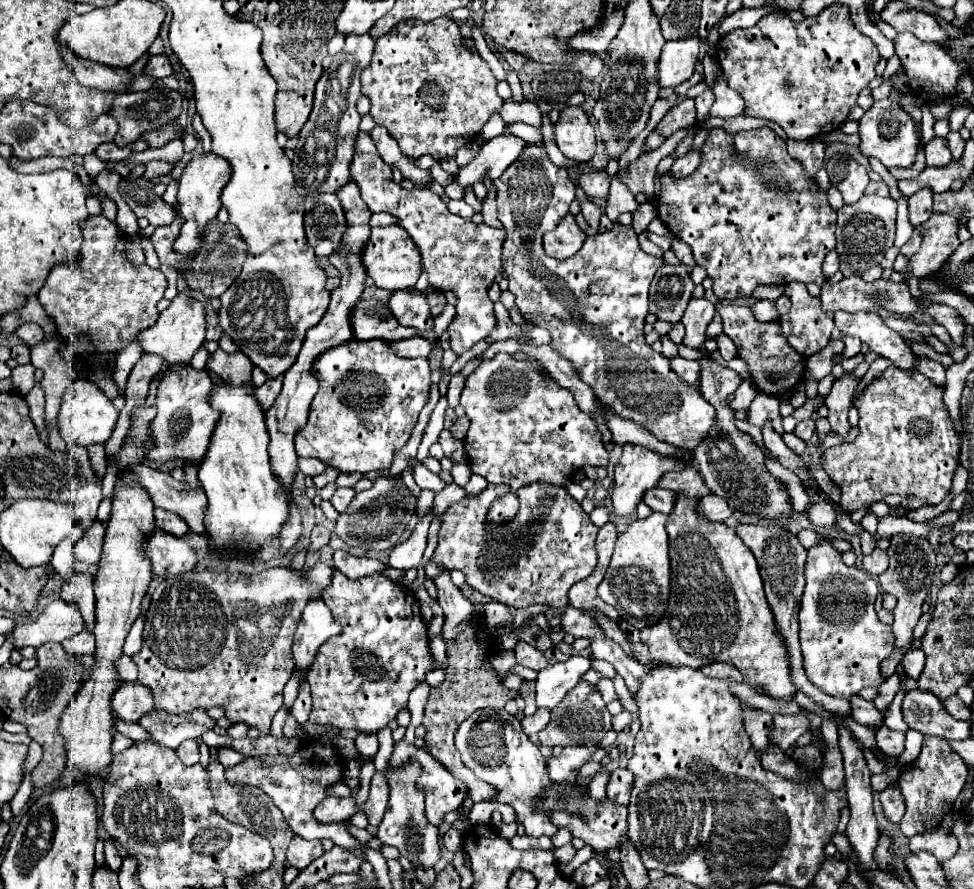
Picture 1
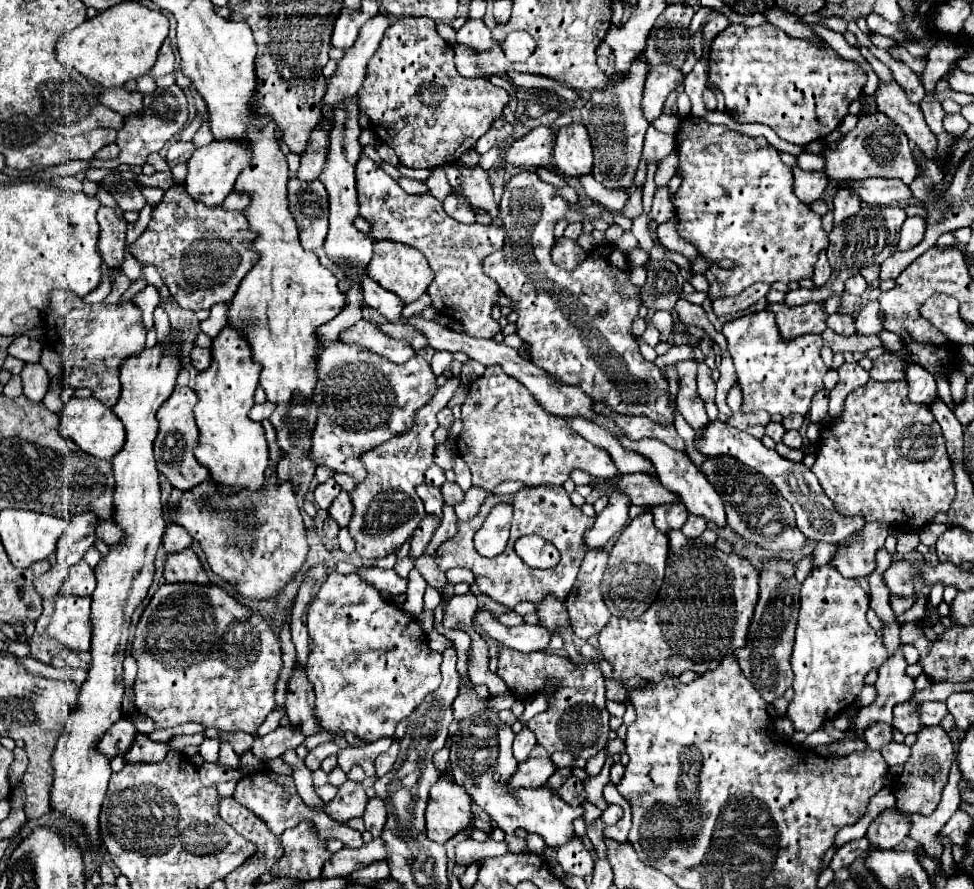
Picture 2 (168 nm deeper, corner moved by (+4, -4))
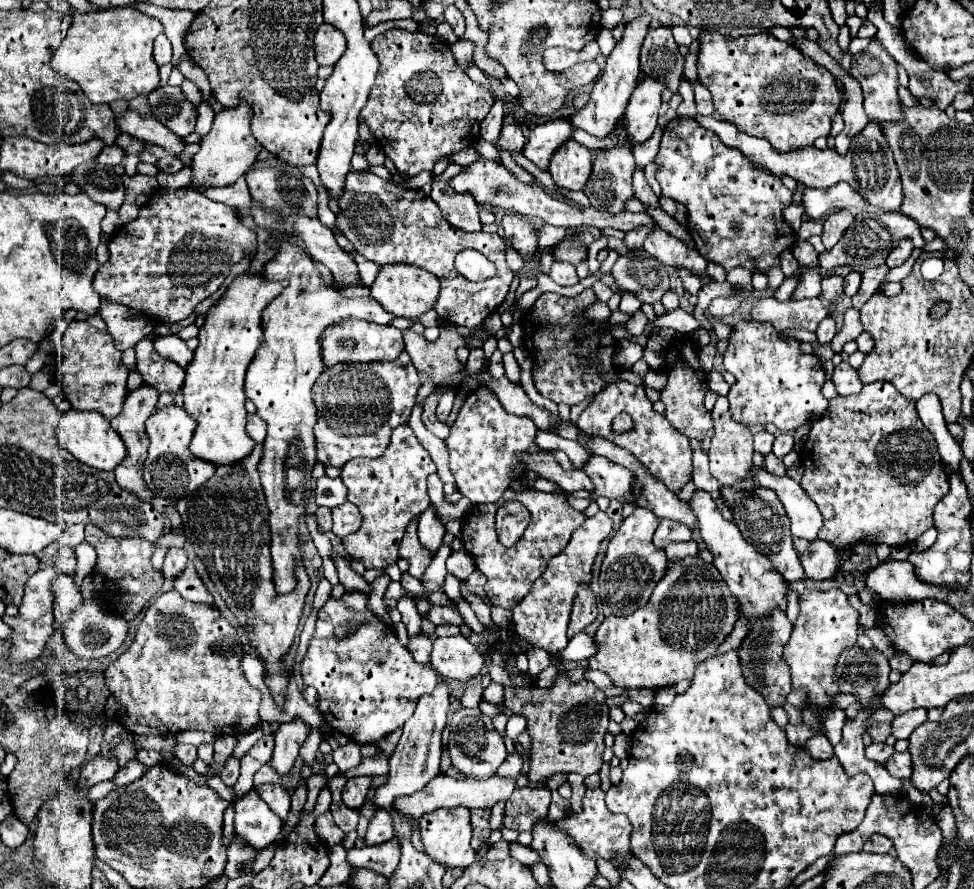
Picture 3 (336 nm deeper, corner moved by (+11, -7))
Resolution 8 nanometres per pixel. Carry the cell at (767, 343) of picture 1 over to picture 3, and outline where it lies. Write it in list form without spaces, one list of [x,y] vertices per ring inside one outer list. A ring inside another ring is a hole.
[[[749,320],[733,326],[723,358],[725,370],[735,376],[727,398],[731,416],[737,422],[745,426],[773,422],[779,430],[795,430],[809,416],[825,412],[827,400],[821,394],[825,374],[819,358],[805,354],[797,338],[781,336],[771,324]]]

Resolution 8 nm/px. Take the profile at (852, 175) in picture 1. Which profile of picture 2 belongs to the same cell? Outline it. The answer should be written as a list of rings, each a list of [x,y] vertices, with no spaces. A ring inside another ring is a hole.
[[[838,189],[836,197],[834,197],[834,225],[838,225],[840,221],[856,215],[860,211],[860,201],[856,197],[856,193],[850,193],[850,189]]]

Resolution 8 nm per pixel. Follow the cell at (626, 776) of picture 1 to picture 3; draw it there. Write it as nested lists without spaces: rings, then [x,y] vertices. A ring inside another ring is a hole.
[[[601,788],[587,790],[585,796],[583,796],[583,810],[579,814],[567,814],[561,822],[557,822],[557,826],[565,828],[587,856],[599,854],[599,856],[609,860],[611,852],[627,852],[629,850],[631,824],[629,824],[625,814],[613,814],[607,808],[605,792]]]

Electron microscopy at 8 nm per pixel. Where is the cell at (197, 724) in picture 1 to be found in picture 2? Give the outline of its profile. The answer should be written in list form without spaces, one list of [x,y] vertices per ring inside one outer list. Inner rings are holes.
[[[138,733],[134,739],[134,745],[128,751],[128,755],[124,757],[124,761],[126,761],[126,765],[130,765],[130,763],[154,763],[154,761],[162,761],[162,757],[166,757],[166,753],[168,753],[166,743],[150,741],[148,735]]]

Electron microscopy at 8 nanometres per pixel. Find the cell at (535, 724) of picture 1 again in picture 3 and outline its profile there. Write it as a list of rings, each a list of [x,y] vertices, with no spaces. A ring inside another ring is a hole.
[[[515,750],[513,754],[509,754],[505,758],[505,762],[497,770],[497,774],[501,774],[501,776],[519,776],[521,774],[521,768],[523,768],[523,756]]]

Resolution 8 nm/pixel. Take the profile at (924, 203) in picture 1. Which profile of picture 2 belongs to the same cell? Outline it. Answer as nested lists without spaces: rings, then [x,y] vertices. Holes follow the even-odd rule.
[[[908,217],[904,221],[904,225],[902,225],[902,231],[900,231],[898,249],[906,251],[906,249],[916,247],[922,241],[922,237],[924,237],[924,229],[926,229],[924,219],[920,219],[920,217]]]

